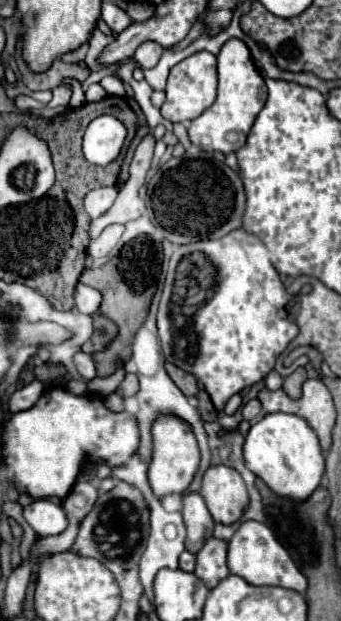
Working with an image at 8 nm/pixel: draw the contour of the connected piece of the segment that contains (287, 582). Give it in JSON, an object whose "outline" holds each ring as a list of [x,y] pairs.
{"outline":[[[244,521],[228,543],[228,569],[234,575],[244,577],[252,585],[278,585],[304,593],[308,587],[306,577],[290,559],[288,551],[282,547],[274,531],[258,521]]]}

